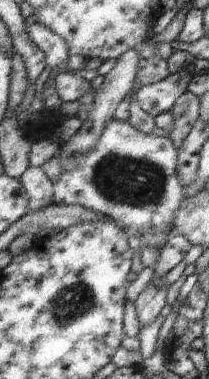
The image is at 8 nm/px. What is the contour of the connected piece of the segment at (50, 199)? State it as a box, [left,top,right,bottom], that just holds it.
[20,167,56,213]

